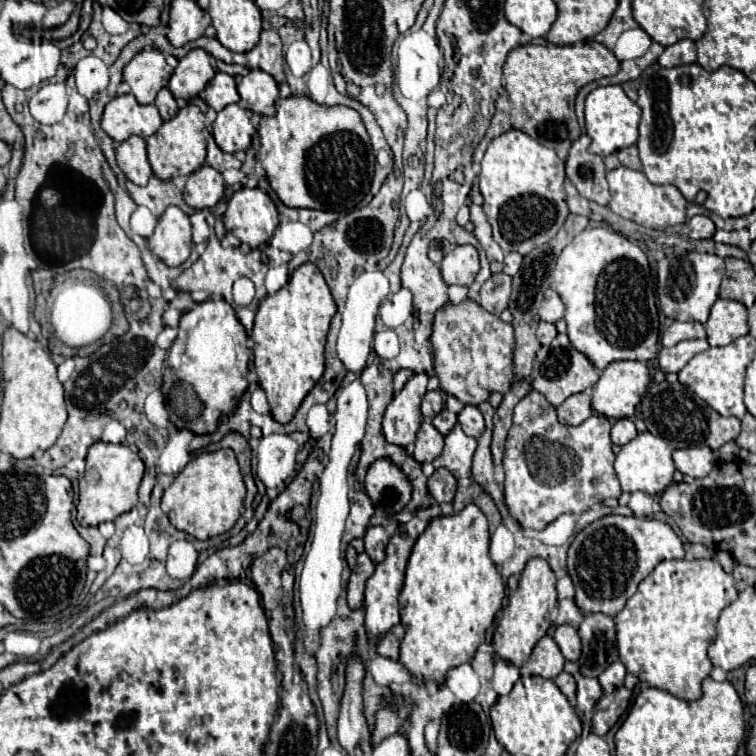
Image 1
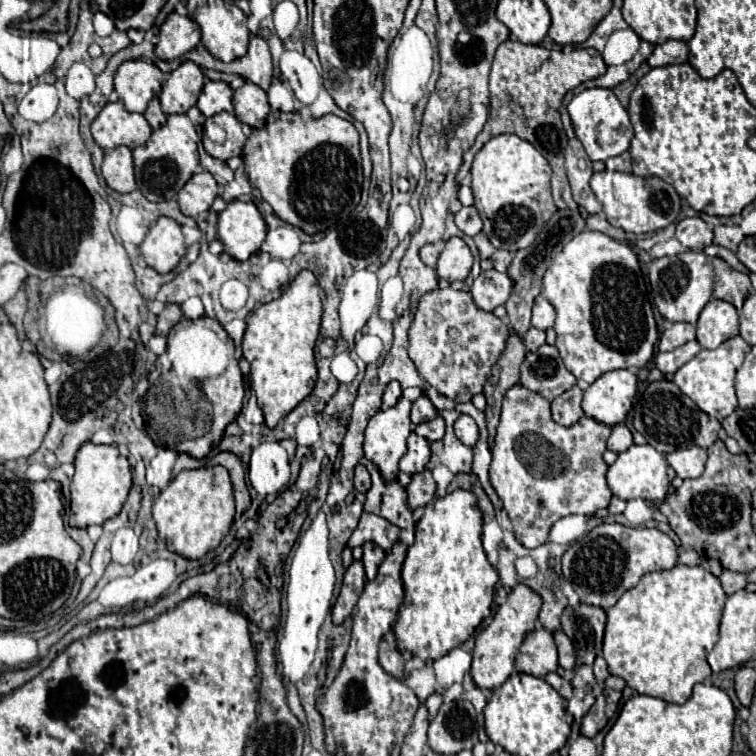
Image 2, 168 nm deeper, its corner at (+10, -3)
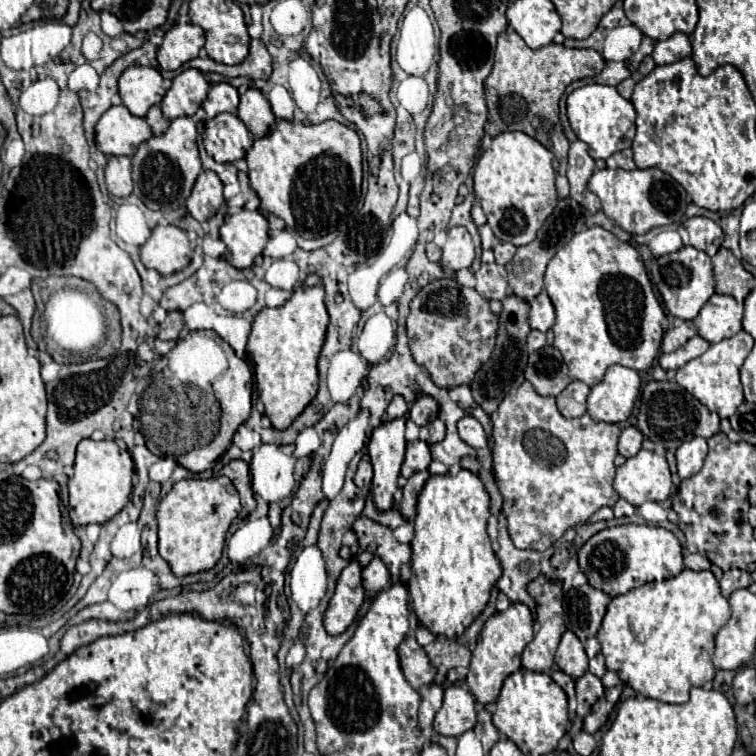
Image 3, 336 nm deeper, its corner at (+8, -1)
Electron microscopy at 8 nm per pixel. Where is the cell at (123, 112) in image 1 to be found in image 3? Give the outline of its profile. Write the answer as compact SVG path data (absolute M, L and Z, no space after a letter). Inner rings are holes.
M112 106L108 112L102 114L102 118L96 124L96 148L106 156L134 156L138 146L146 142L152 136L150 126L144 118L132 116L126 106Z

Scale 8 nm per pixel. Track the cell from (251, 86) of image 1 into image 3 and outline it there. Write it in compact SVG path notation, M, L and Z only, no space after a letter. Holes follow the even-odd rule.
M248 88L240 96L240 106L238 106L238 118L250 128L250 132L256 138L262 138L268 134L272 124L276 122L270 102L258 88Z

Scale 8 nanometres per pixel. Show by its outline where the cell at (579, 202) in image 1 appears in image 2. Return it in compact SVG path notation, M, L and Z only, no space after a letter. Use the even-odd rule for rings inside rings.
M506 40L498 46L492 72L490 72L490 116L484 124L484 130L478 134L474 146L464 152L462 168L456 174L458 184L462 178L470 172L470 164L474 154L492 138L498 134L516 134L524 140L528 140L542 156L550 162L554 174L552 174L552 196L558 208L570 208L578 210L578 204L572 198L566 170L564 170L564 148L568 144L566 132L562 128L560 120L560 106L562 98L568 90L576 88L578 84L604 76L606 64L598 50L592 48L544 48L544 46L526 46L522 42Z

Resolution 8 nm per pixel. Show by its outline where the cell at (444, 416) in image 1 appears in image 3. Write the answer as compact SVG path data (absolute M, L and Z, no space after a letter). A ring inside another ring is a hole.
M436 418L430 424L426 424L426 426L420 428L420 440L426 442L426 444L436 444L436 442L444 440L444 432L446 432L444 422Z

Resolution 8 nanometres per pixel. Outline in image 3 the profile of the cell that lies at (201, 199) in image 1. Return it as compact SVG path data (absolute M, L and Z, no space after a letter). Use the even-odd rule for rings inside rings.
M202 172L192 188L190 198L186 200L186 208L198 222L204 222L218 212L222 202L224 196L220 178L214 172Z

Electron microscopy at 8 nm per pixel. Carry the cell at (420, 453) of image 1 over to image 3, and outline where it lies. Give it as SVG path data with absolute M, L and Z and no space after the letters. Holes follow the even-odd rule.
M414 440L406 444L406 458L402 464L402 476L410 478L414 472L422 472L428 470L430 464L430 448L426 442L422 440Z

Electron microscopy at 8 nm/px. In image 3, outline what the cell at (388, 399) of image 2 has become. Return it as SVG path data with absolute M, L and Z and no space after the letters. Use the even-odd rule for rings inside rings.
M394 396L394 400L390 402L390 406L386 410L386 422L406 416L406 412L408 412L408 404L404 402L404 398L402 396Z

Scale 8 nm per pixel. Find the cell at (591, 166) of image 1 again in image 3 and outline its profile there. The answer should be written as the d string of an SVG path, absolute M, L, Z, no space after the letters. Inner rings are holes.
M576 140L568 152L568 168L566 176L570 182L570 198L580 202L588 212L598 212L602 208L596 194L588 190L588 180L594 172L594 160L588 154L588 146Z

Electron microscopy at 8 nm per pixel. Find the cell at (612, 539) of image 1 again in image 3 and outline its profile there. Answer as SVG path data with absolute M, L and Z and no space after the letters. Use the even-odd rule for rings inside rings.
M624 524L616 528L606 528L592 536L578 552L580 570L588 576L588 582L610 594L626 594L632 588L638 588L646 582L660 582L684 570L682 546L678 538L666 528L652 524Z

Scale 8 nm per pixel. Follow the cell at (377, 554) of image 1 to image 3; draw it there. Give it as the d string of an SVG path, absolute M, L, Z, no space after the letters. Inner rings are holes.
M374 558L364 570L362 570L362 580L364 580L364 588L368 594L378 594L380 590L384 590L390 584L390 572L388 568L382 564L380 558Z

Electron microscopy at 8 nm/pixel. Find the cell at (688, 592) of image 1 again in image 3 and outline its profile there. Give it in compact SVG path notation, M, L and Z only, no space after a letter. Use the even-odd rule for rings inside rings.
M686 568L674 578L662 582L648 582L622 596L612 598L606 616L598 630L606 668L614 670L624 684L634 688L646 698L654 698L668 704L682 704L688 700L688 692L694 686L712 682L716 670L712 666L714 636L730 620L728 600L720 592L720 584L712 572L694 572Z

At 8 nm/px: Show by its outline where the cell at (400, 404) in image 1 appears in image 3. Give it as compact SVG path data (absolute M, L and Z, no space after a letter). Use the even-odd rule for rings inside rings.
M404 418L384 422L374 428L368 454L374 466L372 478L372 500L380 512L386 512L394 504L394 492L398 488L400 466L404 462Z

